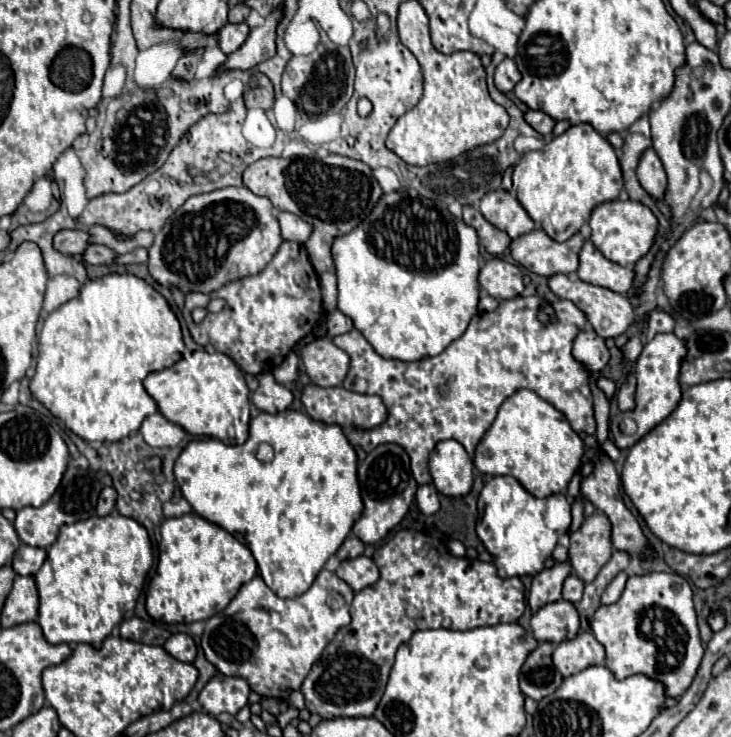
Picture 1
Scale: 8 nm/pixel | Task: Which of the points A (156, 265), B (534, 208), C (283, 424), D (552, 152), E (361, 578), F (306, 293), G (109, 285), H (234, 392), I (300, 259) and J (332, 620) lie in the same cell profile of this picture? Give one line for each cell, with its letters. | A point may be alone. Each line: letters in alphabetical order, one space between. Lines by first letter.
A
B D
C
E
F I
G
H
J

